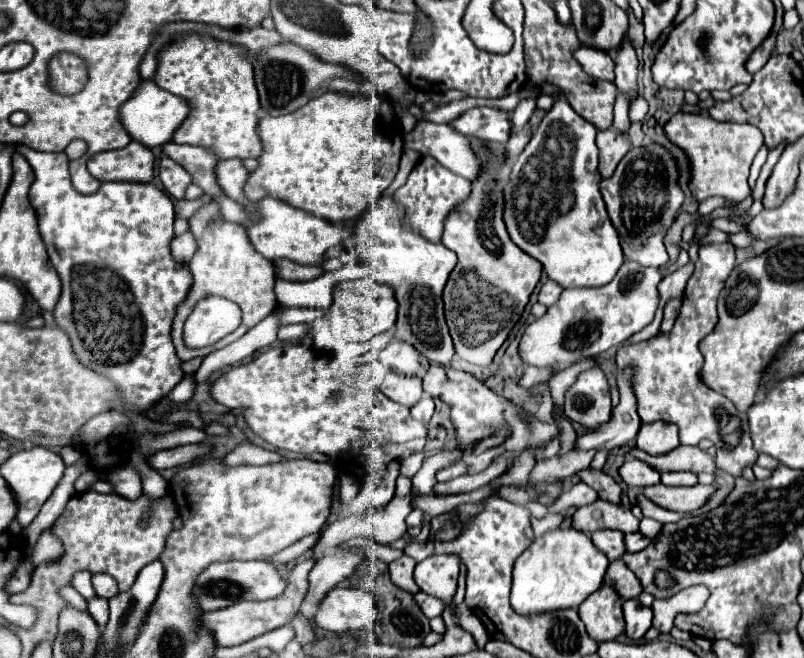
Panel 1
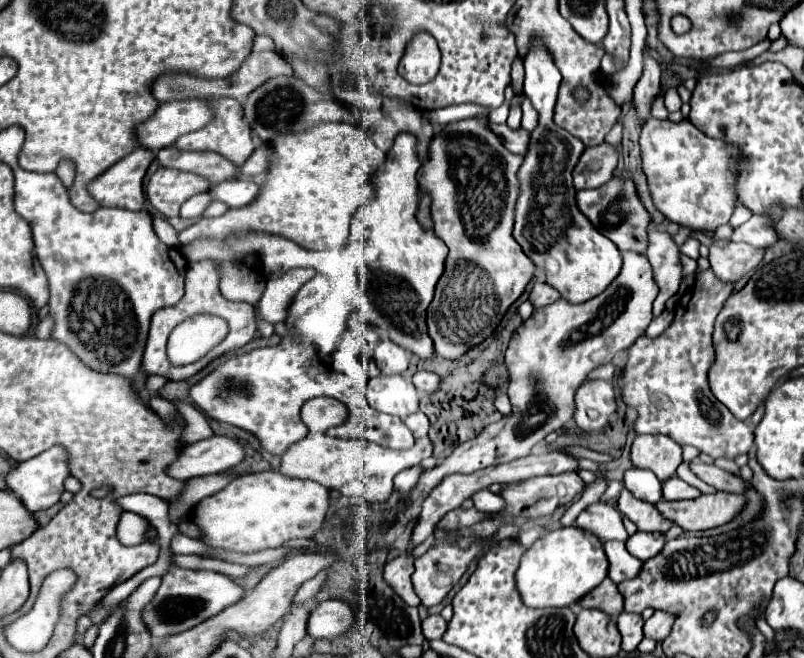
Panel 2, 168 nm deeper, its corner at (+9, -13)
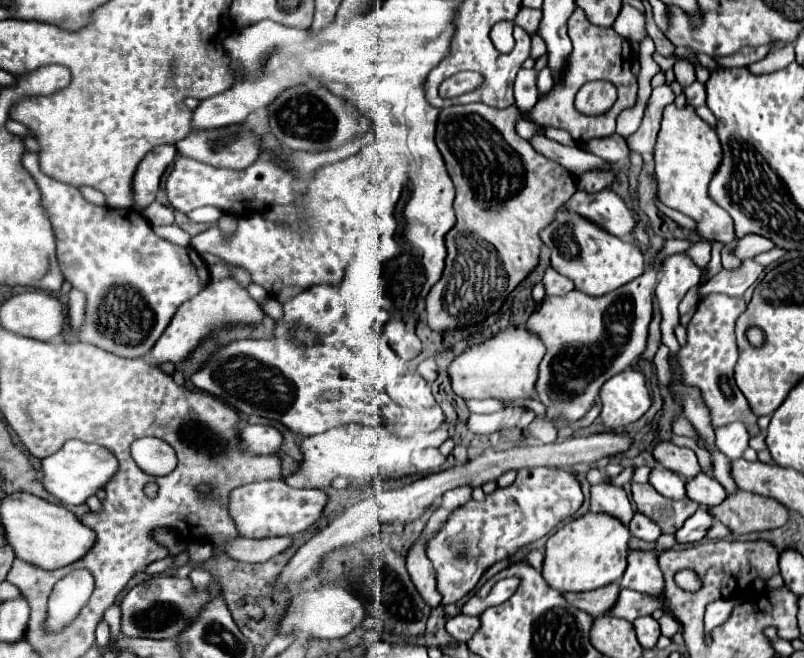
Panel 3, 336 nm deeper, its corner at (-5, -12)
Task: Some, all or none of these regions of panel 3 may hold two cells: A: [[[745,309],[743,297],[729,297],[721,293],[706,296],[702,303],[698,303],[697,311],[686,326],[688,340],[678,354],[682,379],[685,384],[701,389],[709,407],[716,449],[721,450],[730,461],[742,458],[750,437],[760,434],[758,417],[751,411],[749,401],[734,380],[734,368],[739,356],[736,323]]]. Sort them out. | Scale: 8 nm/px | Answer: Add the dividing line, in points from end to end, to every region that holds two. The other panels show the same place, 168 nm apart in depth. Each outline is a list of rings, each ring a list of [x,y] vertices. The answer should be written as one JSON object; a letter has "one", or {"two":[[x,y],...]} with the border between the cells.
{"A":{"two":[[714,427],[737,421],[743,424],[750,436]]}}

